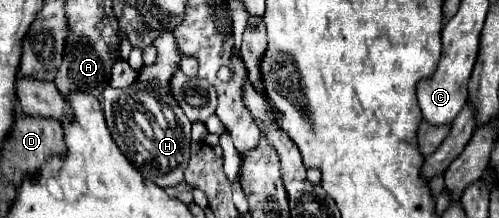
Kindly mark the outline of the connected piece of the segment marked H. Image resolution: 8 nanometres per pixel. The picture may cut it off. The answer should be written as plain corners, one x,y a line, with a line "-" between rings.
162,32
152,46
158,52
156,62
140,68
136,84
130,84
128,88
120,90
114,90
110,86
104,88
102,108
112,138
124,152
124,156
146,180
154,182
160,188
168,188
184,180
184,168
188,166
190,156
190,120
186,118
184,110
176,104
168,88
172,72
180,68
180,52
176,48
174,32

